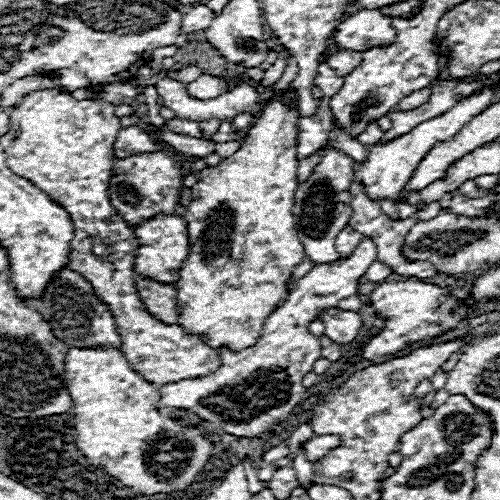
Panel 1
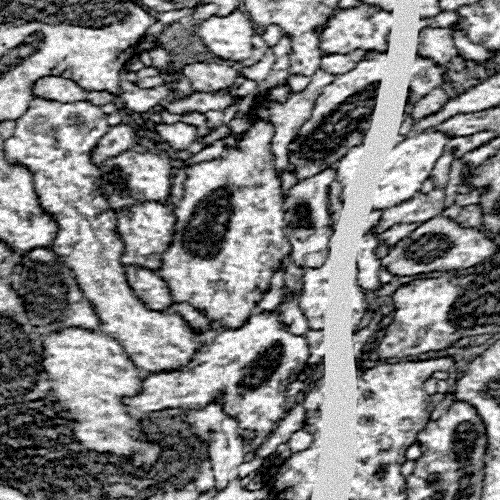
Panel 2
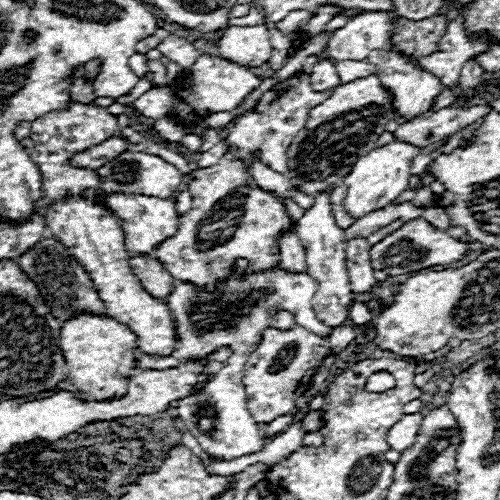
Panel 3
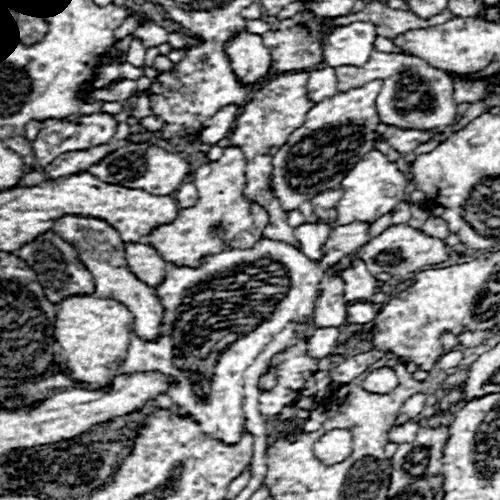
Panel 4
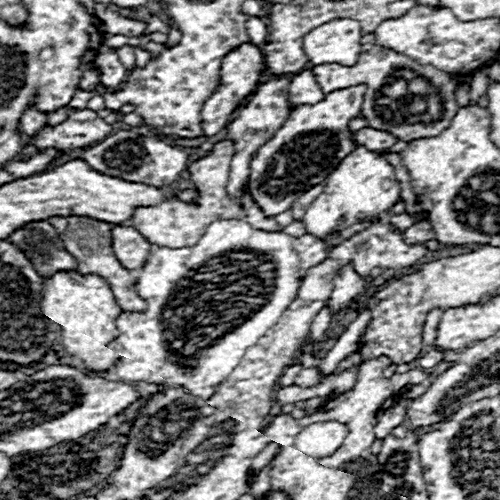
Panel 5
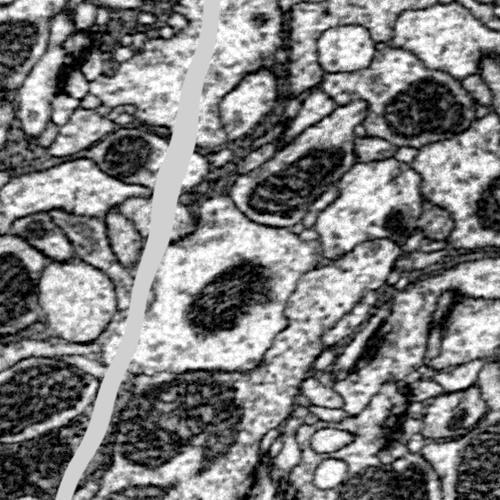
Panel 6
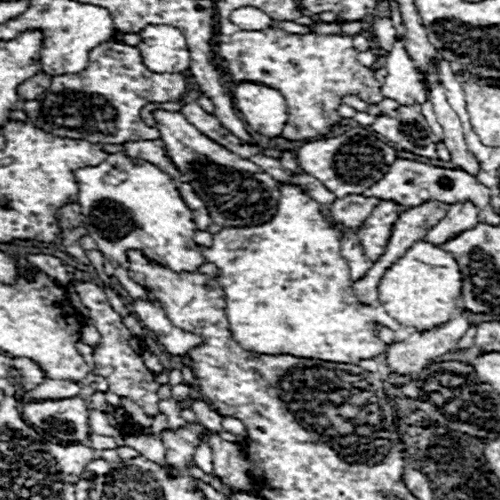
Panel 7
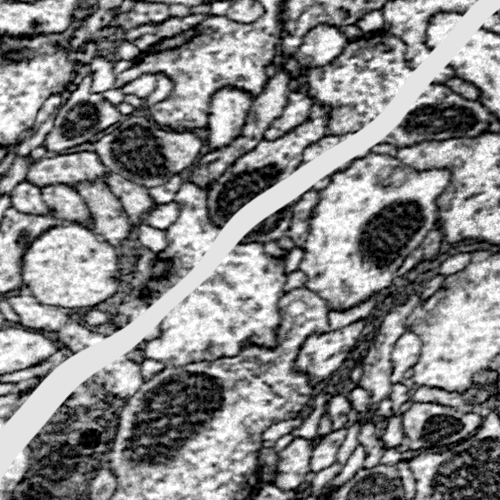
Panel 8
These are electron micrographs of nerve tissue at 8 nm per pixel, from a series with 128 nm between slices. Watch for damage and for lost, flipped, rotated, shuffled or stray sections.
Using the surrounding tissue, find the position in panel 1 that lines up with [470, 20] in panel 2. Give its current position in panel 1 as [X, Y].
[458, 18]

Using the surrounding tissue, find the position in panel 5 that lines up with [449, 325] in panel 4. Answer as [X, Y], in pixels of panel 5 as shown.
[440, 321]

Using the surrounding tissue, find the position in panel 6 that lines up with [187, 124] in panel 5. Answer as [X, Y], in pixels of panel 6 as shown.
[206, 131]

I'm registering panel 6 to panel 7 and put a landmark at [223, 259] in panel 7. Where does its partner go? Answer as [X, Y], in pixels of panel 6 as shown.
[283, 261]

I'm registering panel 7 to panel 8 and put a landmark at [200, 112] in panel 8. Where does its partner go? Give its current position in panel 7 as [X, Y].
[291, 120]

